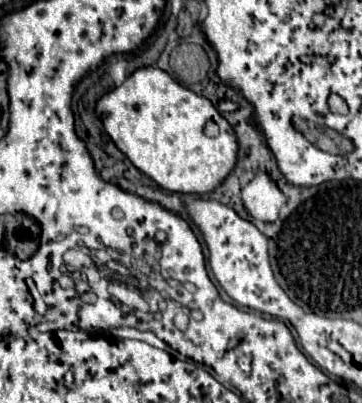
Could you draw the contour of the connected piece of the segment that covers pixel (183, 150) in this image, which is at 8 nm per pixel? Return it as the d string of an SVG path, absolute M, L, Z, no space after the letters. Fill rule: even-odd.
M157 67L137 69L123 85L103 95L95 111L129 161L167 191L211 193L237 163L239 145L229 121L207 97L179 85Z

